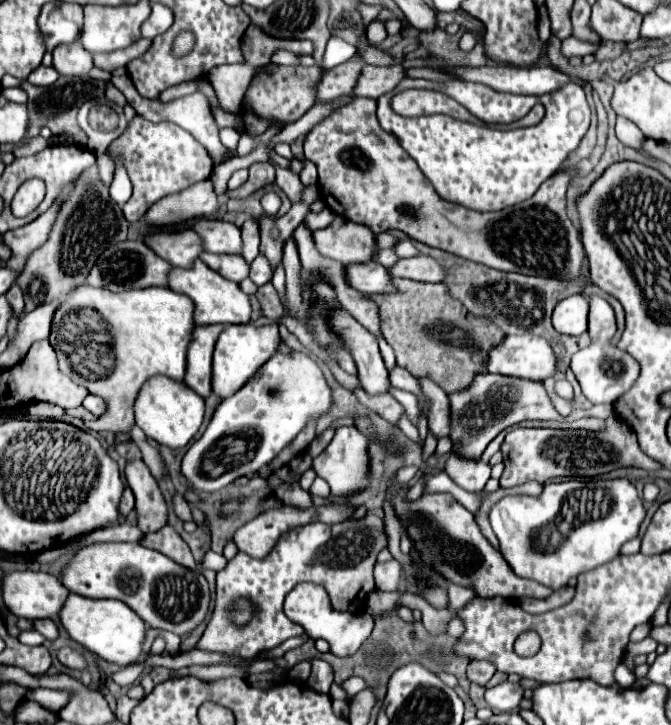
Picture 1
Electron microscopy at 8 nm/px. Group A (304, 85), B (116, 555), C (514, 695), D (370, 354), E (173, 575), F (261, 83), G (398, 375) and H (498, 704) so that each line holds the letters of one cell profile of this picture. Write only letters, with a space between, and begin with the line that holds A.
A F
B E
C H
D
G

